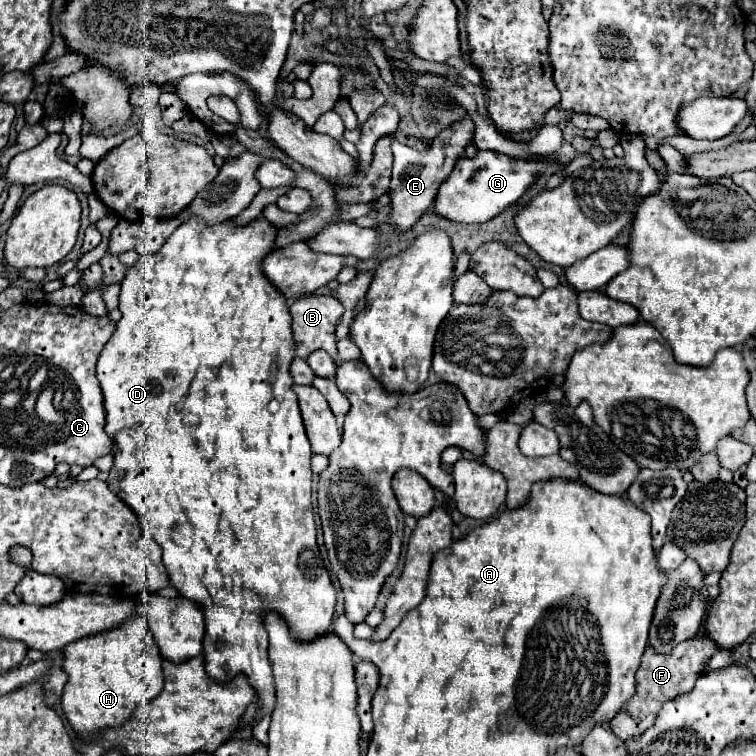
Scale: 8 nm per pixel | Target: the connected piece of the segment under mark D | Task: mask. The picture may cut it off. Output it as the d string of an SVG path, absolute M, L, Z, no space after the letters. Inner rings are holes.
M262 214L248 222L248 224L236 224L232 218L216 224L204 222L204 218L192 216L184 220L170 238L162 244L162 248L156 254L144 256L140 254L136 264L126 270L126 276L122 280L122 292L120 292L120 304L118 310L122 312L120 322L116 324L116 332L106 342L98 364L98 380L104 392L104 406L106 406L106 434L114 440L118 452L114 452L114 466L110 470L108 486L114 490L128 506L134 508L134 512L140 516L142 530L146 536L154 538L162 550L164 550L164 566L170 576L170 584L188 600L198 602L204 608L206 616L206 636L204 636L204 658L206 658L206 672L220 680L228 682L236 674L246 674L250 678L250 684L256 688L256 694L260 696L258 706L262 706L262 712L254 716L252 726L258 718L274 710L274 678L270 670L270 658L268 658L268 634L262 624L262 614L266 610L278 612L290 626L290 632L294 638L300 640L312 640L314 636L330 632L330 622L334 616L336 606L336 590L330 582L330 576L324 568L324 562L318 552L316 544L316 522L314 522L314 510L312 510L312 450L310 442L304 432L304 424L300 418L300 408L296 394L292 390L294 378L290 378L290 362L296 356L296 342L290 328L290 310L286 304L286 296L266 278L262 272L264 258L274 250L274 224L266 222ZM270 398L276 398L280 402L280 410L276 414L270 414L266 404Z

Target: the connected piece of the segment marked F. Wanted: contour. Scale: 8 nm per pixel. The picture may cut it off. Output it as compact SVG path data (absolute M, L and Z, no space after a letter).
M696 634L694 638L688 638L674 646L674 650L670 650L668 654L658 654L652 646L648 646L642 656L642 664L636 672L636 696L610 720L612 732L622 740L630 740L644 734L646 728L652 726L664 702L674 700L694 688L694 682L698 680L698 676L702 674L716 650L718 644L714 644L714 640L708 638L708 634Z

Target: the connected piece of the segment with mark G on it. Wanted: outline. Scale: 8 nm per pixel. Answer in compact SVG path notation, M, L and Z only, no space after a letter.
M478 150L474 158L460 158L456 168L440 186L438 196L434 200L434 210L450 220L466 222L466 224L484 224L502 214L506 208L514 206L536 180L544 176L546 170L552 174L564 170L556 158L548 160L516 160L506 154L498 154L492 150Z

